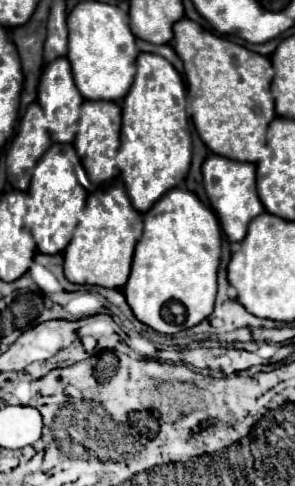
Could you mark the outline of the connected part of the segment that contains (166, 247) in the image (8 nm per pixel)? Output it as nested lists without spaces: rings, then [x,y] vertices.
[[[170,189],[144,213],[144,235],[136,245],[124,295],[136,319],[158,333],[174,335],[212,313],[220,265],[220,223],[194,193]]]

